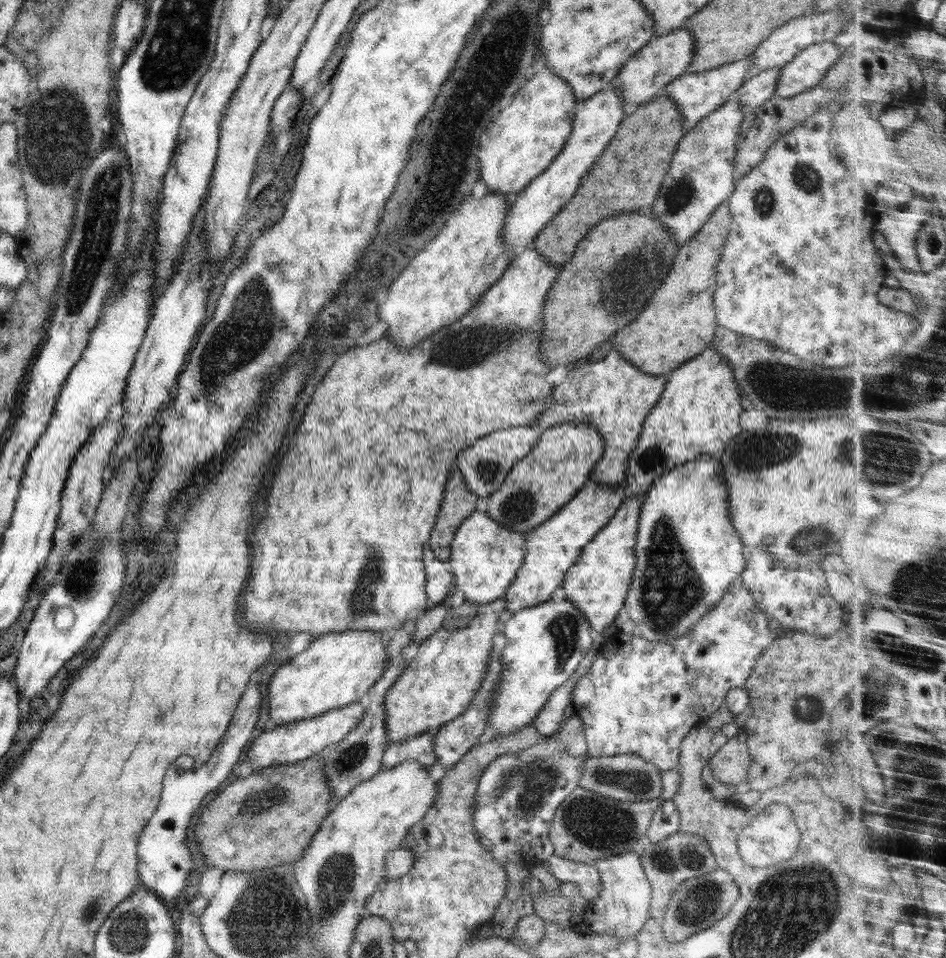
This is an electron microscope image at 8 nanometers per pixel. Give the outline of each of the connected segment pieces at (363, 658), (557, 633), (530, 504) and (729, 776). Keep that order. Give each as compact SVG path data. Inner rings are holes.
M345 630L321 635L300 654L274 672L268 684L270 726L314 718L332 709L357 702L384 672L389 649L382 645L381 633Z
M562 586L555 589L546 602L513 613L512 618L502 624L501 632L507 638L508 645L501 650L503 669L497 691L490 703L487 724L497 734L510 736L533 721L555 689L564 685L578 670L580 661L584 660L594 639L588 619L565 597Z
M567 422L546 429L534 448L520 461L515 462L504 480L504 484L495 490L486 500L486 513L498 524L508 530L527 534L550 518L561 506L564 506L590 479L591 470L596 466L603 453L603 438L597 428L589 422Z
M745 731L738 732L729 738L726 744L708 760L716 783L737 787L739 784L747 782L750 766L749 755Z

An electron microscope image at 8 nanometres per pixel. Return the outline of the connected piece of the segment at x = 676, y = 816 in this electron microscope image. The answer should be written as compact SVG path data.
M671 798L662 799L660 806L652 815L652 822L648 828L648 837L652 844L658 844L660 840L666 840L679 832L680 813Z

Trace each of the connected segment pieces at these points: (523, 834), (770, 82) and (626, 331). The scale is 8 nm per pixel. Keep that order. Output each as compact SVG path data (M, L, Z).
M554 735L515 753L503 754L483 770L474 801L474 831L500 863L514 860L527 870L554 855L549 830L556 809L579 786L588 756L570 754Z
M777 66L777 68L753 73L740 85L734 94L741 104L743 112L748 113L757 109L775 95L775 86L780 71L781 67Z
M724 201L708 222L680 246L664 282L654 291L638 318L613 335L608 345L610 350L618 351L642 373L658 377L668 376L711 346L718 326L713 304L716 267L721 261L722 245L730 223L731 214Z

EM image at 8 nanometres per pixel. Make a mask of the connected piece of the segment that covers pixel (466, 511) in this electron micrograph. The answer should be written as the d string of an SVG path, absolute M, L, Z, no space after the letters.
M453 465L428 542L428 546L440 560L448 562L451 553L450 543L456 529L475 511L478 497L468 490L460 469Z

